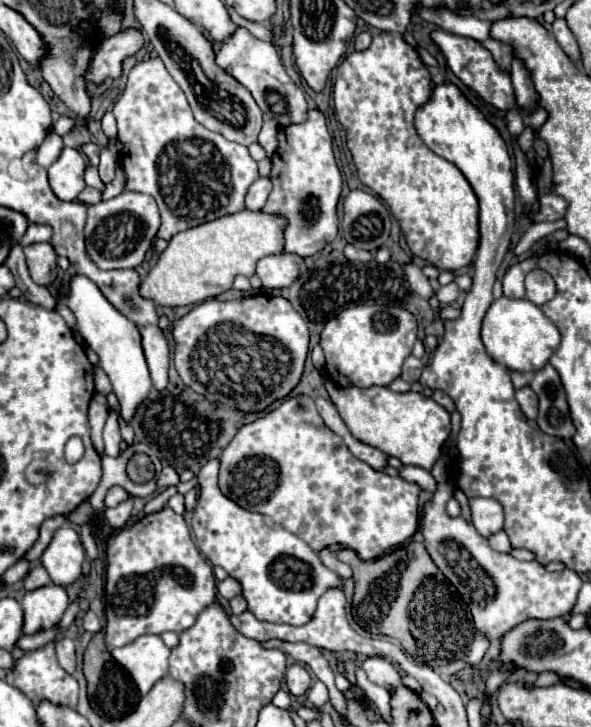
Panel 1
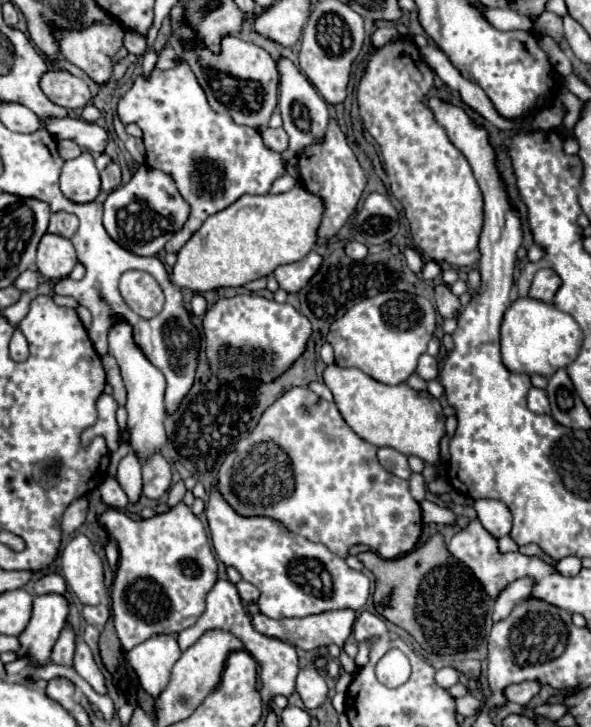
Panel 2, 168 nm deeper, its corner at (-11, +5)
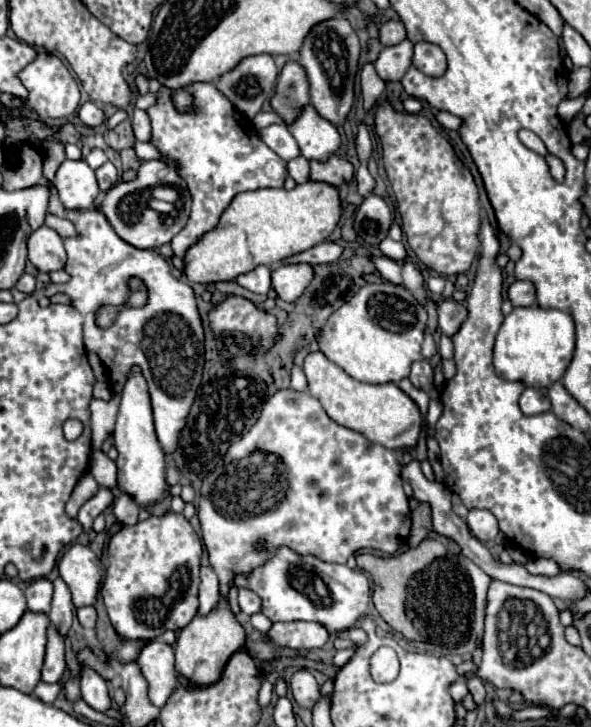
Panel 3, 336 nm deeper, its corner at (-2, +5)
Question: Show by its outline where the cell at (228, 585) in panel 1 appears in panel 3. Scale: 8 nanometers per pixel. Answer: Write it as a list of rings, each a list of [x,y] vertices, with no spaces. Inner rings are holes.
[[[239,589],[239,607],[243,613],[253,615],[261,611],[261,597],[257,593],[253,593],[251,589]]]

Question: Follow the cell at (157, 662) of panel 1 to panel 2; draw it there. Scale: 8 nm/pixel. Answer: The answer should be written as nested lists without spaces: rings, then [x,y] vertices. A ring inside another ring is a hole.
[[[154,635],[130,649],[126,659],[134,667],[144,691],[156,697],[168,685],[170,669],[180,655],[182,651],[172,635]]]

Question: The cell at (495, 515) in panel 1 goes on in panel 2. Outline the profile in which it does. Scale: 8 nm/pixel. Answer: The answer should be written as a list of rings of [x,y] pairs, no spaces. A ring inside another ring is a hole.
[[[478,499],[474,503],[478,519],[482,521],[484,529],[490,531],[494,537],[504,537],[512,529],[512,513],[510,509],[498,499]]]

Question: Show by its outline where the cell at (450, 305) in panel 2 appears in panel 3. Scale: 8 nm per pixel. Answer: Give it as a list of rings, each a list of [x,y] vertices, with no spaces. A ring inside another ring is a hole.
[[[445,299],[437,305],[439,309],[439,327],[447,337],[453,337],[463,321],[467,319],[467,309],[463,303],[457,303],[453,299]]]

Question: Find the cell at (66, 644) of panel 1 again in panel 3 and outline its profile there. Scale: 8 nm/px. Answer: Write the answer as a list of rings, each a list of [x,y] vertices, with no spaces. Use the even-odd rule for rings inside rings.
[[[89,667],[81,669],[81,693],[85,703],[95,711],[107,711],[111,707],[111,697],[105,679],[95,675],[95,671],[91,671]]]

